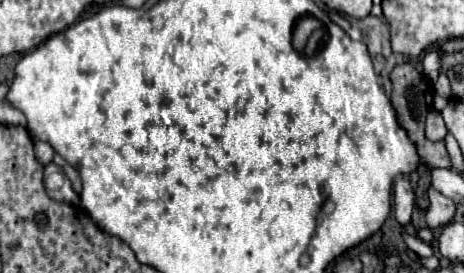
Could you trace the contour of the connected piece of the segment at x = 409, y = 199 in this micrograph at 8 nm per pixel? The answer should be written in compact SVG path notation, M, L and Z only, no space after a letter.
M398 178L394 182L394 214L396 220L400 222L400 226L406 226L410 222L414 210L414 192L408 180Z

